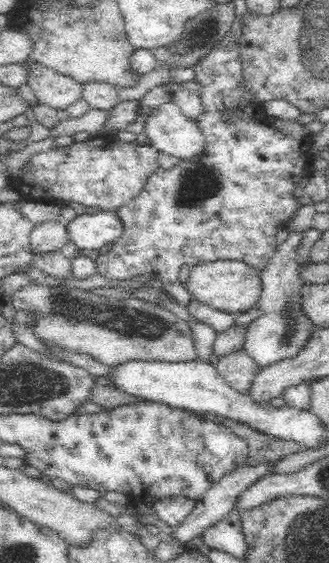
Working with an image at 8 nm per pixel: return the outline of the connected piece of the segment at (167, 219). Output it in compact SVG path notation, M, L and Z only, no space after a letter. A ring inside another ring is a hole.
M232 34L227 38L221 40L221 43L217 44L215 48L207 51L207 55L203 56L197 64L193 66L196 77L195 81L199 83L201 87L201 99L205 103L205 109L207 112L203 116L199 116L196 119L197 126L202 130L204 135L204 147L199 154L194 157L189 157L185 162L177 164L171 169L163 169L157 167L156 171L149 176L146 180L145 186L141 189L141 192L130 200L127 204L119 207L116 210L118 219L122 221L122 234L113 242L113 246L109 248L105 254L100 254L95 259L97 263L98 273L101 277L108 280L129 280L139 275L145 275L155 270L160 274L160 282L165 291L168 291L170 285L173 282L177 282L179 273L183 266L189 266L190 269L196 268L199 264L212 263L217 260L241 260L253 268L257 268L260 272L265 268L268 260L276 252L278 244L275 241L275 235L280 230L284 230L287 226L288 220L298 213L298 209L302 207L301 203L297 202L295 198L295 188L300 184L300 179L307 176L310 173L311 161L313 160L313 154L309 152L311 150L312 137L307 134L303 124L299 124L296 121L286 121L282 119L273 118L268 116L263 109L262 104L254 105L249 102L248 95L241 90L241 65L240 58L238 58L238 43L232 39Z

